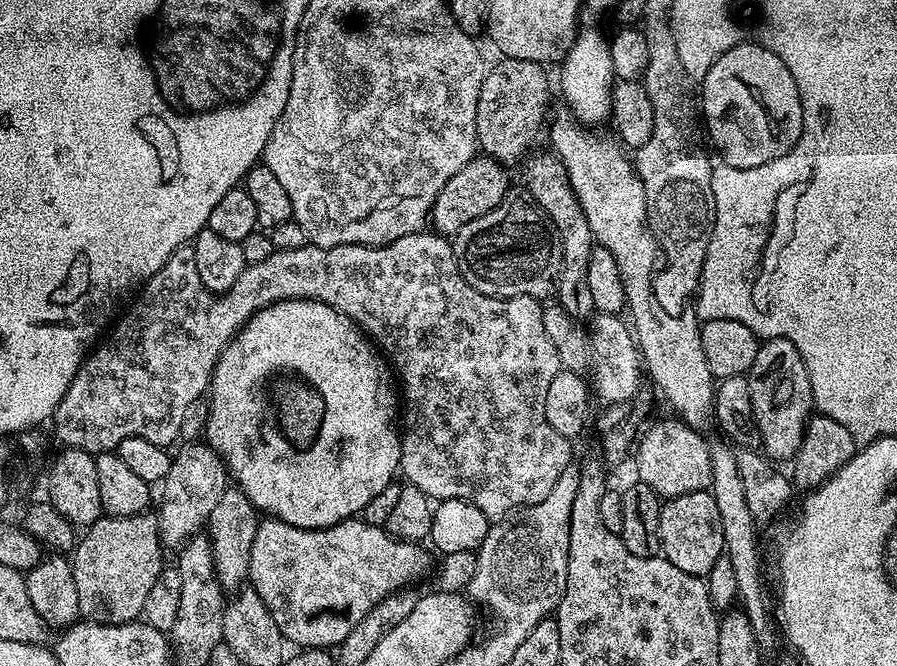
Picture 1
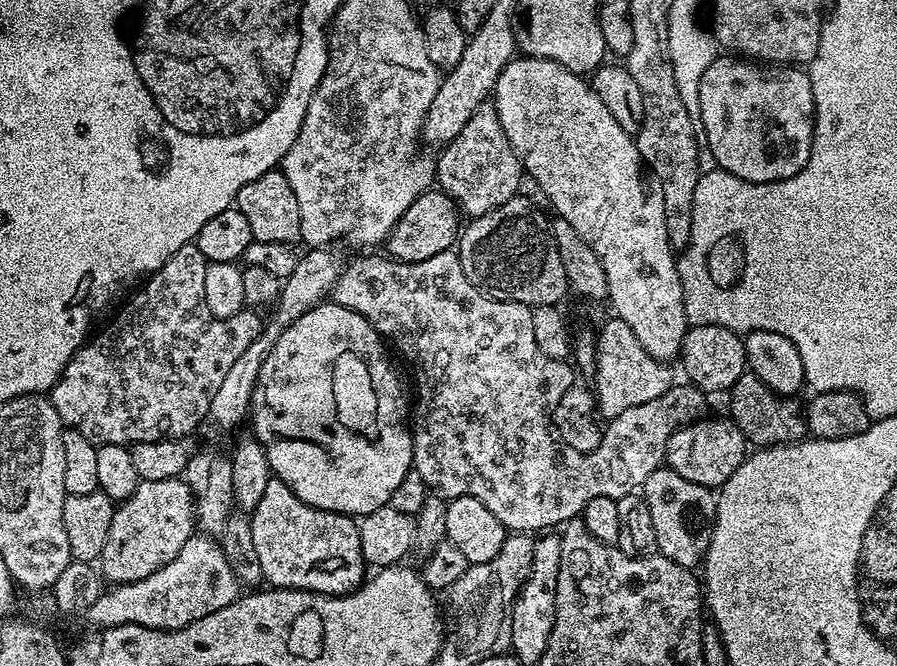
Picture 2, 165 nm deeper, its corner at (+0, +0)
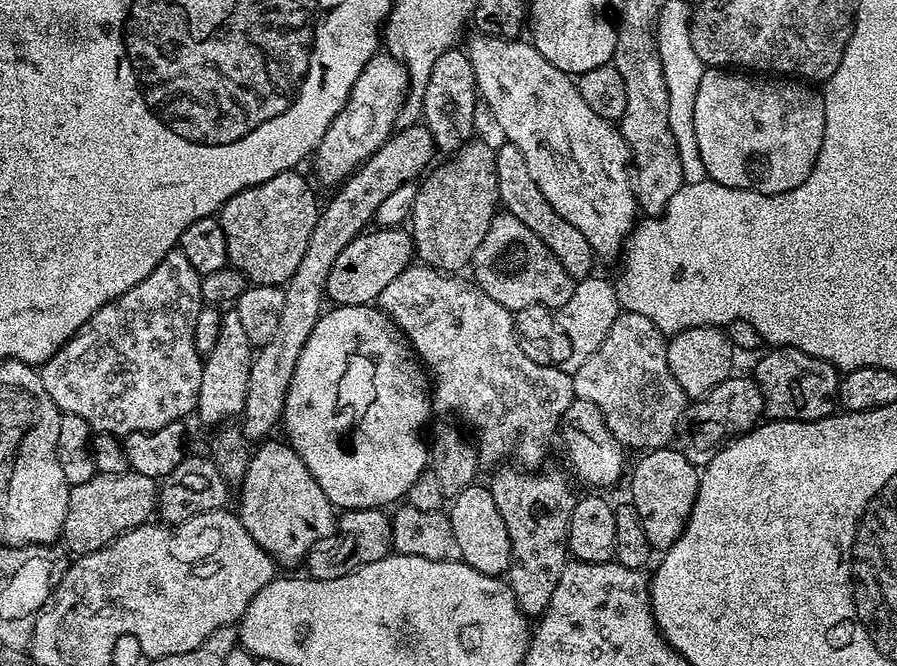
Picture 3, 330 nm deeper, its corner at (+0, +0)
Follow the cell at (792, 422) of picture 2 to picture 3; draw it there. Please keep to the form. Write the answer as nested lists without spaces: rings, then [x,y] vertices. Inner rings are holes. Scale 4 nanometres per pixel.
[[[779,346],[756,364],[754,379],[764,399],[764,411],[774,420],[821,420],[837,411],[841,373],[824,358],[814,358],[797,348]]]

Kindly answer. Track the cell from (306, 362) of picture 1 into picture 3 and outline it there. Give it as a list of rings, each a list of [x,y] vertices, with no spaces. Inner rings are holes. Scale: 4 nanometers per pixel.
[[[341,304],[332,306],[321,315],[320,321],[314,326],[310,338],[306,338],[306,346],[302,346],[302,354],[298,354],[298,366],[294,366],[294,374],[290,378],[290,386],[284,403],[282,417],[282,432],[287,443],[306,462],[306,470],[314,474],[314,482],[322,486],[322,494],[326,494],[328,501],[337,509],[349,508],[384,508],[388,504],[395,505],[407,497],[410,486],[418,478],[418,474],[426,471],[430,464],[430,448],[420,437],[420,427],[428,420],[430,413],[430,380],[422,367],[421,361],[408,343],[404,331],[390,319],[379,307],[372,304]]]

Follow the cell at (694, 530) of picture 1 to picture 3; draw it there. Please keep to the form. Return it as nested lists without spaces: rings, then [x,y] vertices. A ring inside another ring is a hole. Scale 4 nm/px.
[[[676,446],[653,448],[641,456],[644,457],[637,462],[636,469],[632,472],[630,502],[634,510],[638,510],[638,518],[642,518],[642,526],[646,529],[646,539],[650,546],[657,553],[663,554],[670,546],[674,546],[674,542],[678,542],[694,510],[700,472],[697,465],[690,463]]]

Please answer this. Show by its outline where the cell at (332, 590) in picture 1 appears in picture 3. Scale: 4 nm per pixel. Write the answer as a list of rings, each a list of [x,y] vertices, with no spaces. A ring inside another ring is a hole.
[[[276,439],[263,441],[257,447],[260,449],[249,455],[246,478],[238,489],[238,515],[250,538],[254,538],[281,569],[292,570],[295,564],[305,563],[314,542],[335,532],[338,516],[326,494],[322,494],[322,486],[314,482],[314,474],[306,470],[306,462],[298,458],[291,444]]]

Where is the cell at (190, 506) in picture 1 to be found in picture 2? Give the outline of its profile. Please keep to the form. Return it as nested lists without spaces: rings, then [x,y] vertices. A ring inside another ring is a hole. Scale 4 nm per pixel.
[[[331,247],[314,248],[301,255],[294,274],[290,274],[290,278],[282,282],[280,295],[274,305],[276,313],[270,318],[267,317],[264,329],[258,334],[258,338],[254,338],[254,342],[246,346],[245,352],[234,362],[234,366],[230,366],[226,378],[222,378],[222,386],[218,386],[218,394],[214,394],[214,402],[210,402],[208,407],[207,427],[217,428],[220,432],[228,432],[231,428],[238,427],[243,420],[245,423],[250,412],[252,388],[256,385],[256,372],[264,361],[265,354],[272,349],[274,342],[282,334],[282,330],[298,322],[302,314],[309,312],[315,304],[321,303],[329,295],[332,284],[339,276],[342,259],[340,260],[338,253],[332,251],[336,250]]]

